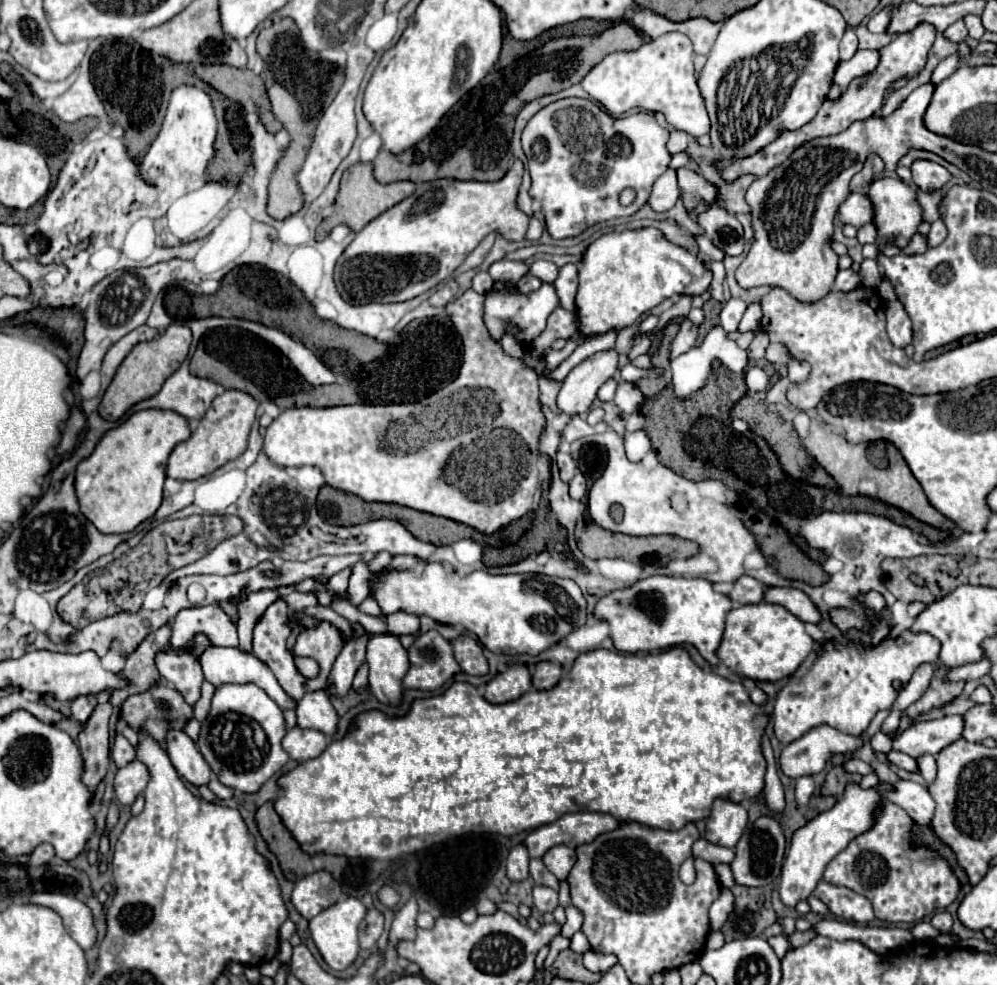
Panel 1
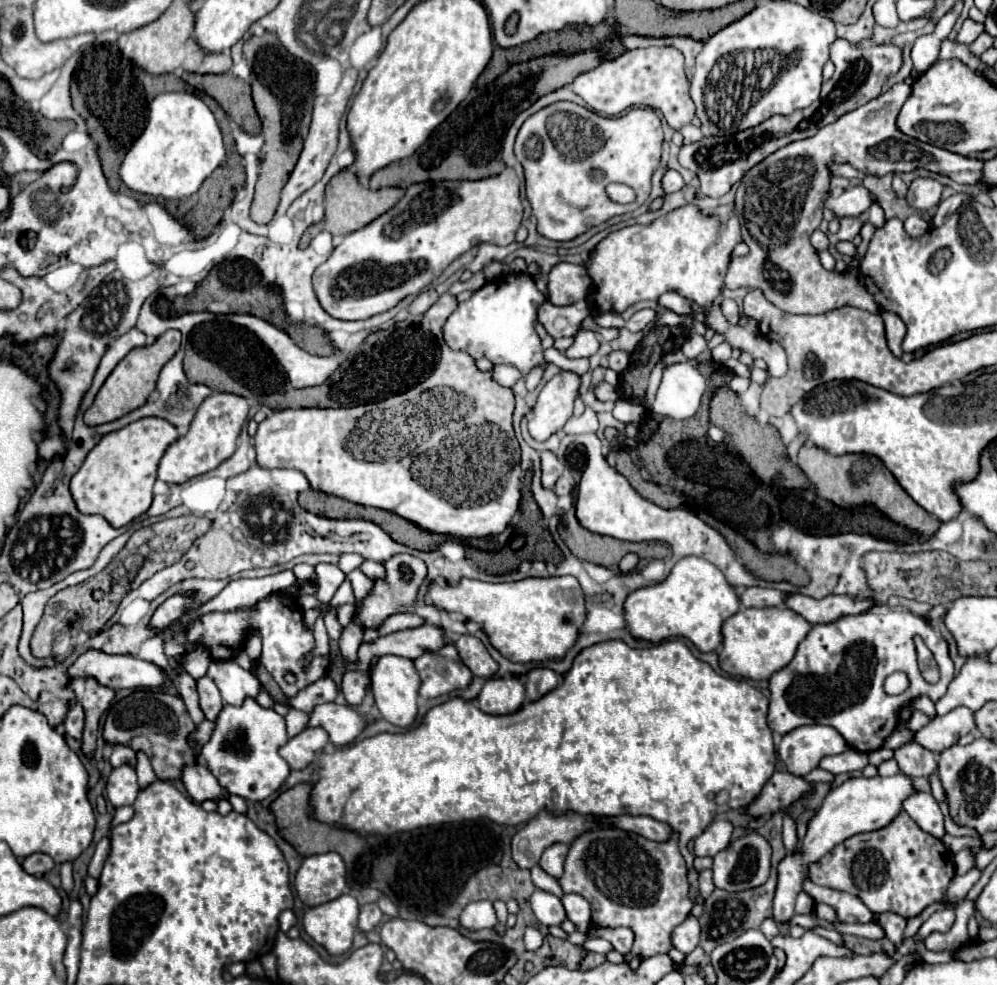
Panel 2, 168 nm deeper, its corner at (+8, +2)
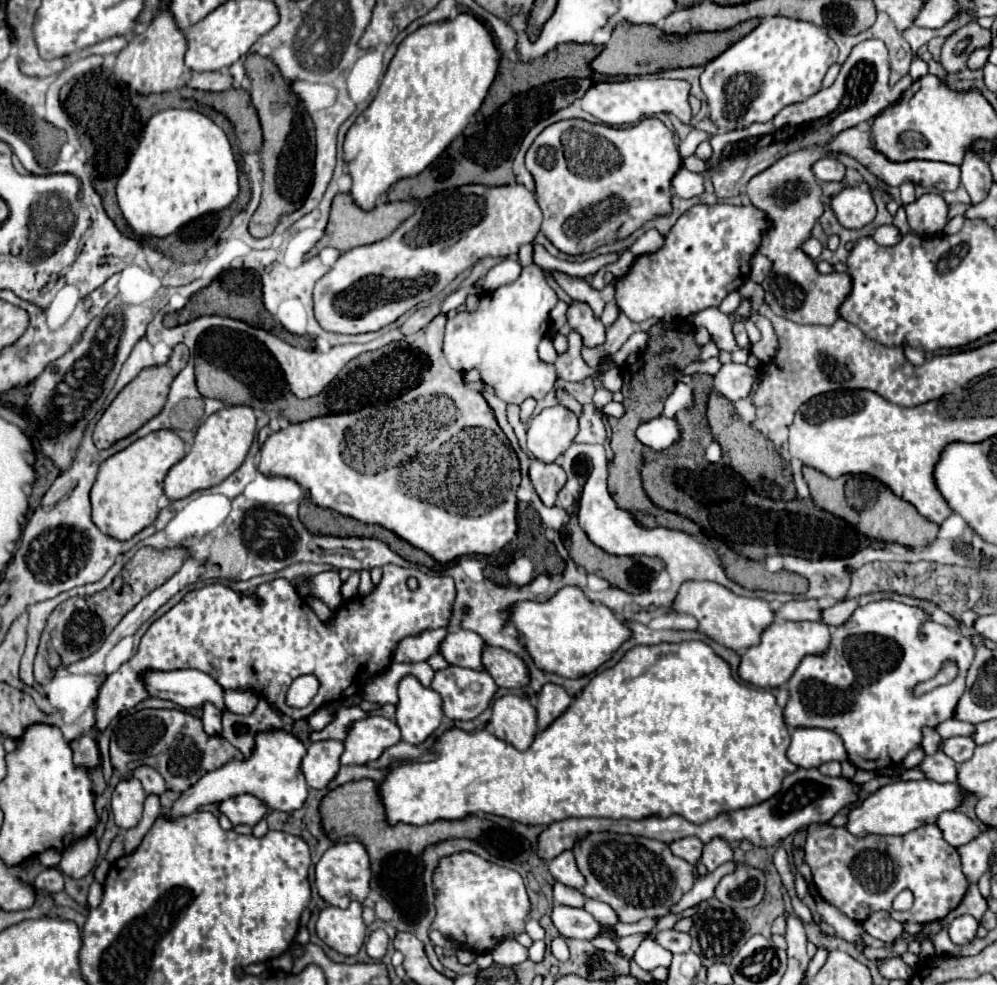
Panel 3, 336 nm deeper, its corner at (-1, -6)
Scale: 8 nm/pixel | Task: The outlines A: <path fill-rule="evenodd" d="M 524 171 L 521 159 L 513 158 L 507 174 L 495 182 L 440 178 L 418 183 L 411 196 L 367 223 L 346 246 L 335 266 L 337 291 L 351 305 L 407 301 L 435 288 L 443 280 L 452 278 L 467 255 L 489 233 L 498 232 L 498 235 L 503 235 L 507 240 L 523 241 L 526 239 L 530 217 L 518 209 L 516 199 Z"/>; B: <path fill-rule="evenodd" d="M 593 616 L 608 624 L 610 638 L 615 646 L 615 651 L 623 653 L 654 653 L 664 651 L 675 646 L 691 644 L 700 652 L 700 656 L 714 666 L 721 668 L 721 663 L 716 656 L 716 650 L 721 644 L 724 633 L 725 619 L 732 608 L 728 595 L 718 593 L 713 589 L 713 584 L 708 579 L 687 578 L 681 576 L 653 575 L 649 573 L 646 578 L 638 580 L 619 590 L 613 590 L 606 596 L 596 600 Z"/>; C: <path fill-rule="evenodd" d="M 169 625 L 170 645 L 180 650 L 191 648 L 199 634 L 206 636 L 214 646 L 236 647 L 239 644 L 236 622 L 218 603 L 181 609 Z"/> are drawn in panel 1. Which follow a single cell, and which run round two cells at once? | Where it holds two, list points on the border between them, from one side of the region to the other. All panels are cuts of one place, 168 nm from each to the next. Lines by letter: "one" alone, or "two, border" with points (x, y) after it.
A: one
B: one
C: one

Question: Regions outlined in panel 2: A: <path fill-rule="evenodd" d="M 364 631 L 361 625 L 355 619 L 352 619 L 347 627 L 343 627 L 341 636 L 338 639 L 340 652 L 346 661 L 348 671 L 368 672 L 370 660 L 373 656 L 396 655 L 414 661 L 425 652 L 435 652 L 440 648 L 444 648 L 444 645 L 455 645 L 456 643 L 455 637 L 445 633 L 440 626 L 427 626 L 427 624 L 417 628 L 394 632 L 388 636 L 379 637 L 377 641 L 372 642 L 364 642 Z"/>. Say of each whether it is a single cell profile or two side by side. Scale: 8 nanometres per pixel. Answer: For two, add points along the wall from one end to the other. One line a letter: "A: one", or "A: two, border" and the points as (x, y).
A: two, border (364, 642), (358, 647), (358, 659), (354, 662), (346, 663)

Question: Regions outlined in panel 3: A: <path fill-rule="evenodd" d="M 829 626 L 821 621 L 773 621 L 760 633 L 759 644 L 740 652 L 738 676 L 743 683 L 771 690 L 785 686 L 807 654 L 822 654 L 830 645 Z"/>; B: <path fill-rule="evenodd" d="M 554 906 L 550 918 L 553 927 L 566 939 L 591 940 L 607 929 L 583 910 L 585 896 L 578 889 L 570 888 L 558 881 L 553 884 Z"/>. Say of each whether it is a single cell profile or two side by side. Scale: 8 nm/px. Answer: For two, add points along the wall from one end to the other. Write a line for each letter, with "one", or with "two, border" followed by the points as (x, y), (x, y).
A: one
B: two, border (554, 903), (557, 902), (563, 905), (582, 908)

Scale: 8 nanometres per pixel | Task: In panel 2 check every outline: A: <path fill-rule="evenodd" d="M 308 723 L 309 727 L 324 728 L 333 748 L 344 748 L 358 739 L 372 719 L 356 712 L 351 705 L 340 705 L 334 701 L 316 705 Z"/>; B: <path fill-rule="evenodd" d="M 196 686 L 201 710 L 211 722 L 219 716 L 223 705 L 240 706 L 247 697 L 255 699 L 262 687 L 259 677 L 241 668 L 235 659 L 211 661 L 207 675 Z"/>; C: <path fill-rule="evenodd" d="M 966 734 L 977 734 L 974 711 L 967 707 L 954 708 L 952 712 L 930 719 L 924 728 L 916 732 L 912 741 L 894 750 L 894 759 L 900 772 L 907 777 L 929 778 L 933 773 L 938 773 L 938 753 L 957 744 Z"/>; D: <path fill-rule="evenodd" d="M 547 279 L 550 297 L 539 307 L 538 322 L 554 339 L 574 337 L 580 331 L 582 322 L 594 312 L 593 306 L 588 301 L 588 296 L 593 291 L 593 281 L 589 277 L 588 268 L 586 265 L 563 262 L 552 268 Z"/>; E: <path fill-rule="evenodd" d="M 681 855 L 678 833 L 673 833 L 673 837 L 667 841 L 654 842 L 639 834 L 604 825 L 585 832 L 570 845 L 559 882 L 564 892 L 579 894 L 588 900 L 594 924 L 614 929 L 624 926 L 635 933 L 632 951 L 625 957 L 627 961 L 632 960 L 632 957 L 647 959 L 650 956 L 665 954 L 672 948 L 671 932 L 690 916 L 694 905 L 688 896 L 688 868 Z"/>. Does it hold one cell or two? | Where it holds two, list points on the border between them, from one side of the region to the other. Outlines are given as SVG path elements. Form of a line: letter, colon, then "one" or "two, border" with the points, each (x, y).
A: one
B: two, border (207, 675), (218, 689), (221, 701), (224, 704)
C: two, border (911, 741), (920, 743), (937, 753)
D: two, border (587, 299), (579, 298), (574, 303), (565, 306), (547, 302)
E: one

